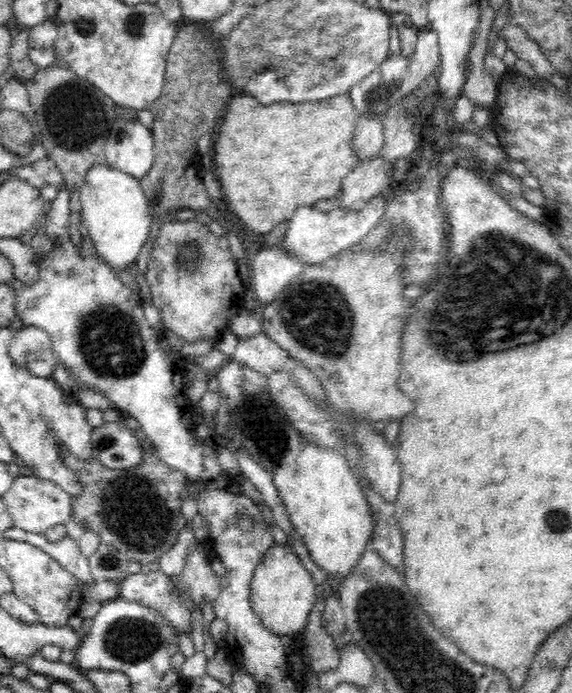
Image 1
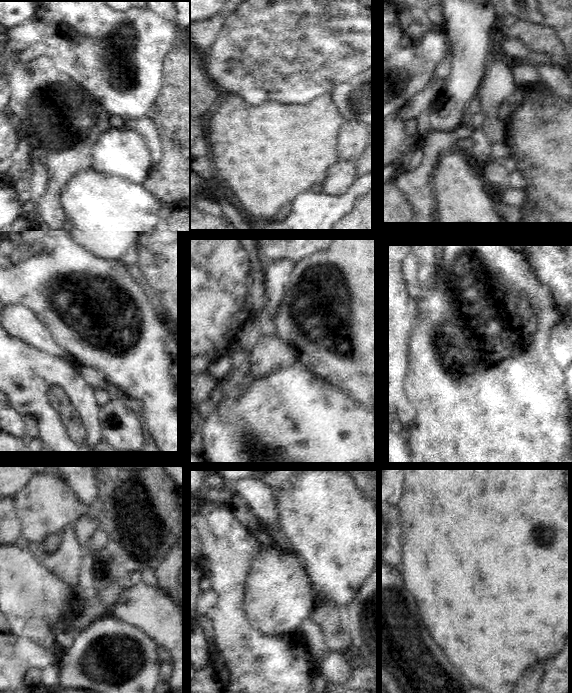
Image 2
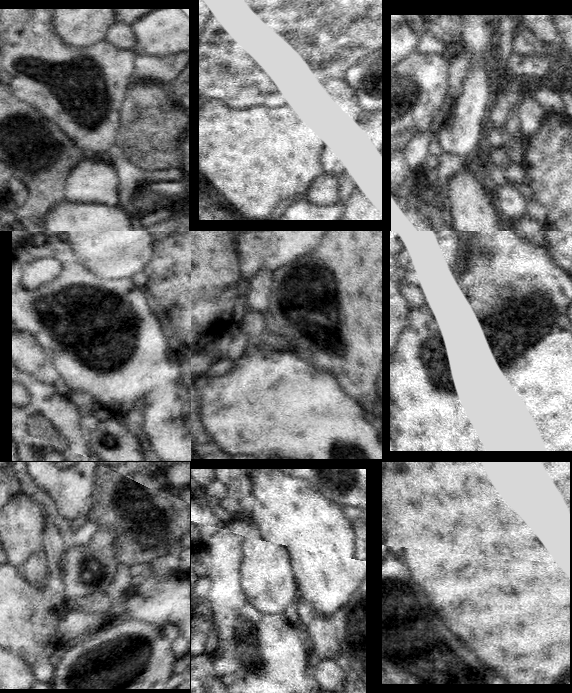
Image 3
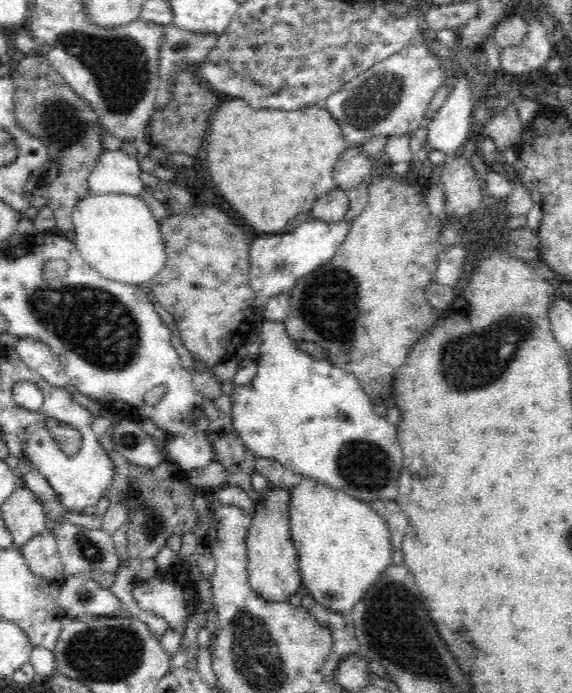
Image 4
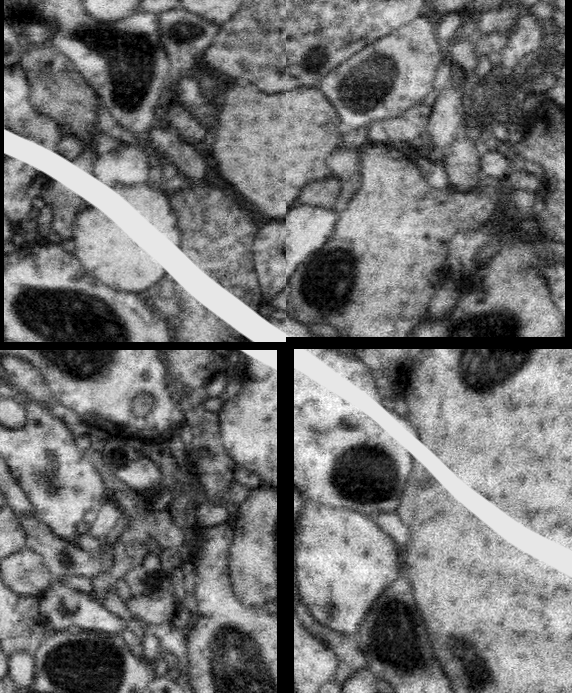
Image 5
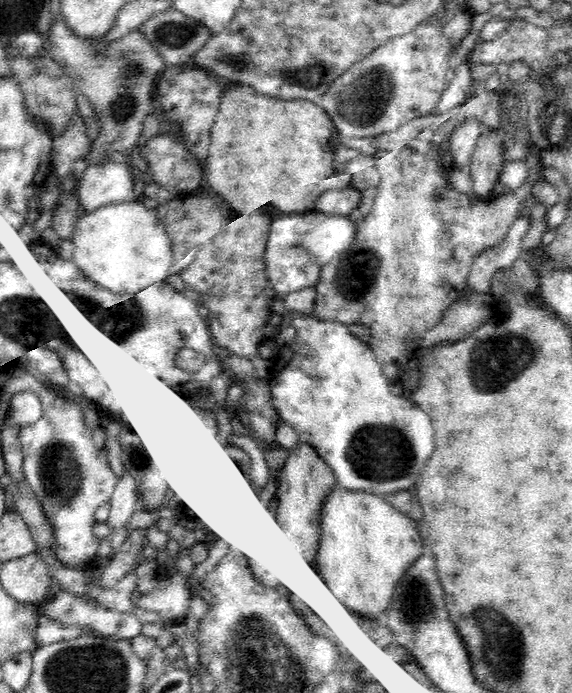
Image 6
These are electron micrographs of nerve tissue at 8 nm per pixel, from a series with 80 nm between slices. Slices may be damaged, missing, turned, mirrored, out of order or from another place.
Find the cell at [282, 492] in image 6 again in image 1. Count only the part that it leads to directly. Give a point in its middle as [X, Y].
[283, 594]

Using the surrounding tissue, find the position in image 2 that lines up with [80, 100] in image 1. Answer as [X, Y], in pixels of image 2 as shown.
[65, 99]

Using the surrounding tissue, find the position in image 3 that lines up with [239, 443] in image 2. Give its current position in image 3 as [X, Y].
[230, 420]

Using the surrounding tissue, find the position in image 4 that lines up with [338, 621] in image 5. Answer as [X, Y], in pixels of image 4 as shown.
[337, 609]

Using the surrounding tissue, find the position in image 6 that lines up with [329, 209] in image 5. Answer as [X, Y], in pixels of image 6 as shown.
[356, 209]

